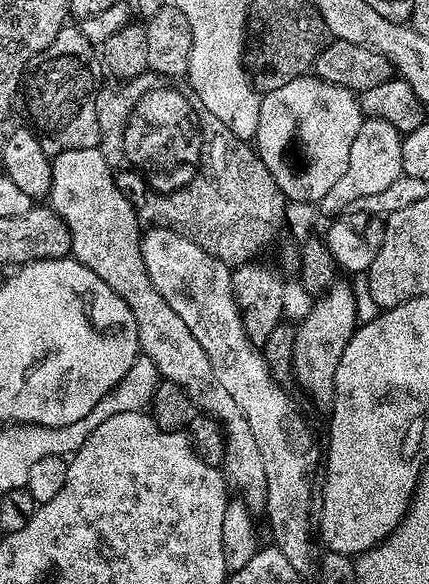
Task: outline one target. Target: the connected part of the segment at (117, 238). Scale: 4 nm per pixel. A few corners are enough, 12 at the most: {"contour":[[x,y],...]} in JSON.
{"contour":[[100,148],[52,158],[49,207],[135,315],[140,352],[220,421],[250,509],[267,475],[247,419],[151,283],[142,230]]}

